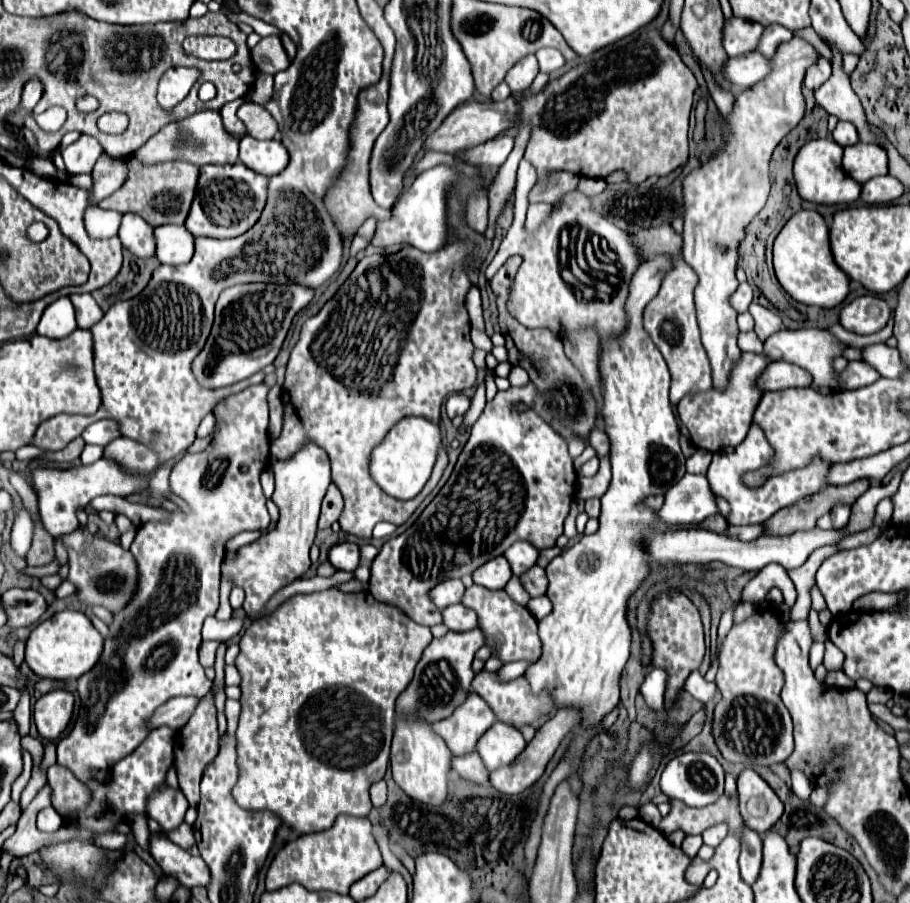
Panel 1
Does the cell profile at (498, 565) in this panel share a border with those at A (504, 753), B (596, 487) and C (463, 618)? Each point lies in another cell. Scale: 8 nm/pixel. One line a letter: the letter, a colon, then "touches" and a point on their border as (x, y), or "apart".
A: apart
B: apart
C: apart

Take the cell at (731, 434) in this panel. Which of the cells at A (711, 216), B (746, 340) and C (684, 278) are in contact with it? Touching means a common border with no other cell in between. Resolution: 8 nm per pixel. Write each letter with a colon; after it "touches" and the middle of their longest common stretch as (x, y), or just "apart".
A: touches (730, 376)
B: touches (753, 352)
C: touches (694, 393)

